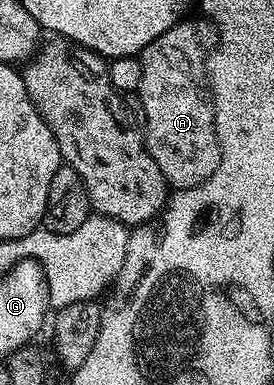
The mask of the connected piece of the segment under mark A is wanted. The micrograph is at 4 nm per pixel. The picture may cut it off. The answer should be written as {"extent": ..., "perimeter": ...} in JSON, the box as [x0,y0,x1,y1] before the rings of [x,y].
{"extent":[138,19,220,190],"perimeter":[[[185,19],[178,22],[174,27],[170,27],[170,31],[158,35],[154,43],[147,45],[138,54],[142,67],[142,83],[138,90],[138,98],[140,97],[140,109],[144,112],[144,121],[142,117],[144,146],[148,148],[154,163],[158,163],[158,171],[162,171],[162,175],[168,180],[173,190],[201,185],[216,170],[216,165],[220,161],[212,102],[202,84],[202,63],[207,62],[208,54],[218,38],[216,27],[211,21],[199,20]]]}

